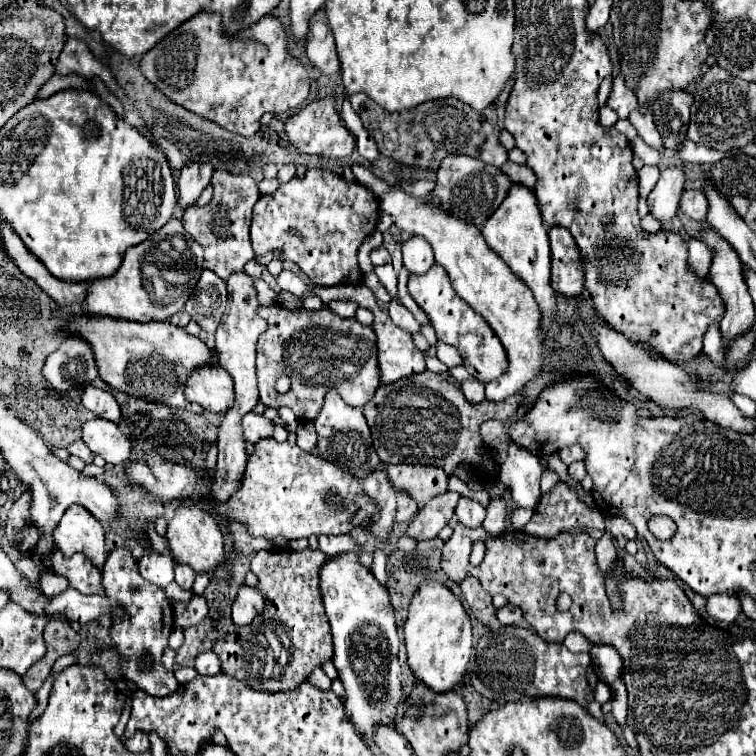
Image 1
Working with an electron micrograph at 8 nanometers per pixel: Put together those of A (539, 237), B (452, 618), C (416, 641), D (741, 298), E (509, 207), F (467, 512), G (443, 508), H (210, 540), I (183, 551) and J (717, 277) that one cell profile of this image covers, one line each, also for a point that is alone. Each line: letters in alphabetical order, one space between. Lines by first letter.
A E
B C
D J
F
G
H I

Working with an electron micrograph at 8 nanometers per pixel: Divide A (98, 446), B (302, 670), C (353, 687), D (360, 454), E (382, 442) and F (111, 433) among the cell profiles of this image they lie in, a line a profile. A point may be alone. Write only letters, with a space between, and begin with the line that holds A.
A F
B
C
D
E

